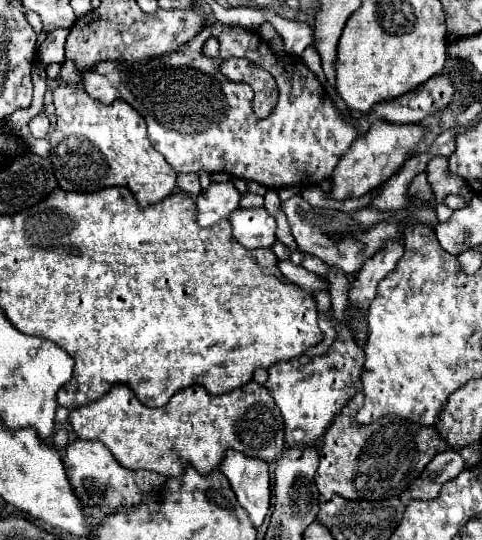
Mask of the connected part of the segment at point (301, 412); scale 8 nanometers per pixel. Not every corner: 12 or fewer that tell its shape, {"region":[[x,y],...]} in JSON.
{"region":[[347,325],[325,355],[267,369],[289,447],[315,445],[359,391]]}

